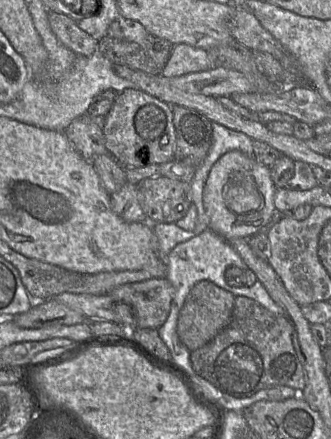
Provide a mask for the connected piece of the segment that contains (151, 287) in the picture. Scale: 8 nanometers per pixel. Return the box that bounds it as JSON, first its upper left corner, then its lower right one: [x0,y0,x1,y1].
[108,277,174,329]

